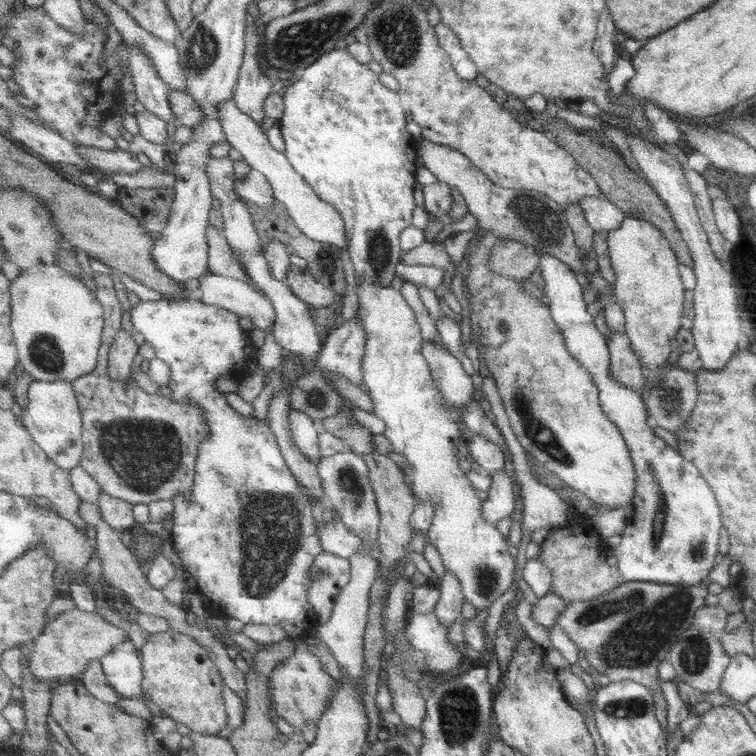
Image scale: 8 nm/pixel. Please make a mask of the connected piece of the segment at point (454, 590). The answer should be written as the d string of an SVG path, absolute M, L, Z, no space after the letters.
M447 569L446 575L440 582L440 589L442 596L435 613L446 626L452 628L458 622L458 618L463 618L462 608L464 608L467 596L464 594L463 584L458 575Z

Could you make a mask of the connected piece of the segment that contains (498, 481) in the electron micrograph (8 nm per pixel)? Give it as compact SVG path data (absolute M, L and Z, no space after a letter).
M508 470L496 474L489 486L489 497L483 506L483 515L488 522L495 525L500 520L512 516L514 510L514 492Z

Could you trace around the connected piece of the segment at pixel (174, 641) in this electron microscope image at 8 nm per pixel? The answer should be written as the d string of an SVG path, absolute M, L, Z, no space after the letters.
M174 628L150 634L142 647L145 667L145 698L166 717L202 734L218 734L230 727L224 686L225 677L206 647L193 636Z

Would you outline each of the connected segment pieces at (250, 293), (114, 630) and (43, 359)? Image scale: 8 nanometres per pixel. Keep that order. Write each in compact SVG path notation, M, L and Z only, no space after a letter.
M212 273L201 277L204 302L216 304L252 320L256 328L273 331L277 323L274 303L252 282Z
M76 607L53 618L45 632L31 643L31 669L40 682L55 687L62 678L85 673L92 660L103 659L128 639L128 631L108 622L97 611L86 612Z
M60 265L26 269L12 282L12 293L21 364L34 380L75 382L98 368L107 321L105 306L79 276Z

